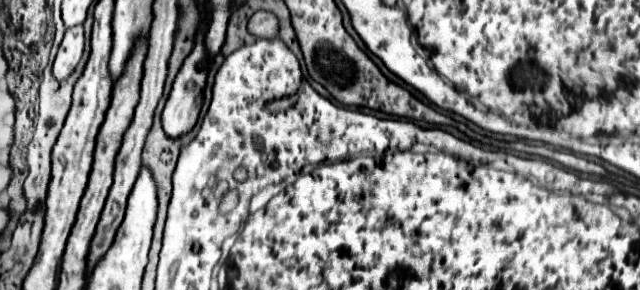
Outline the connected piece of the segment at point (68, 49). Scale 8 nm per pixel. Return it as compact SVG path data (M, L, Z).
M78 24L78 26L68 28L66 34L64 34L64 40L58 48L54 68L52 68L54 76L58 80L62 80L68 74L72 74L72 70L76 68L82 52L84 52L84 26Z

